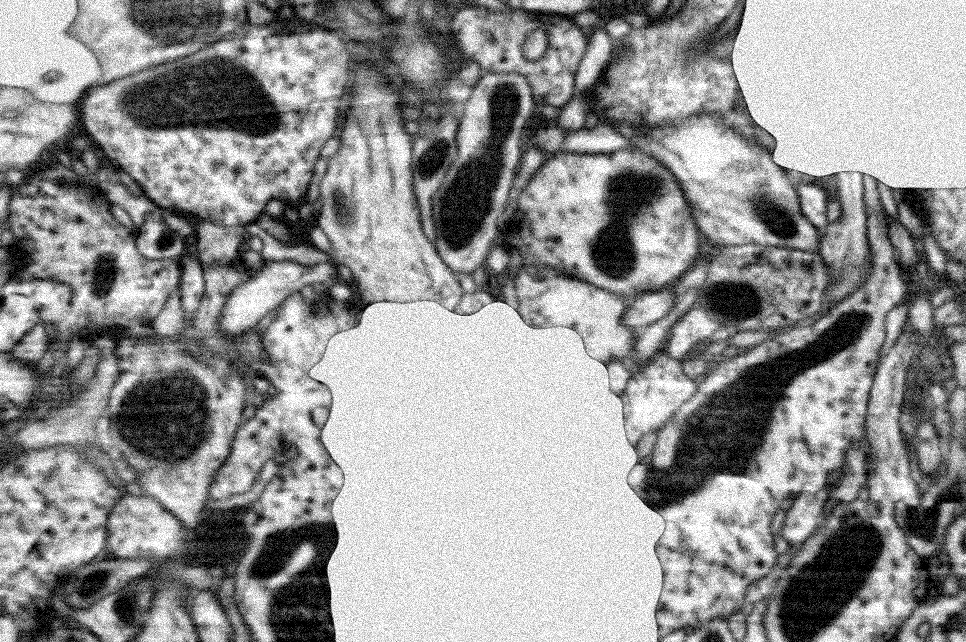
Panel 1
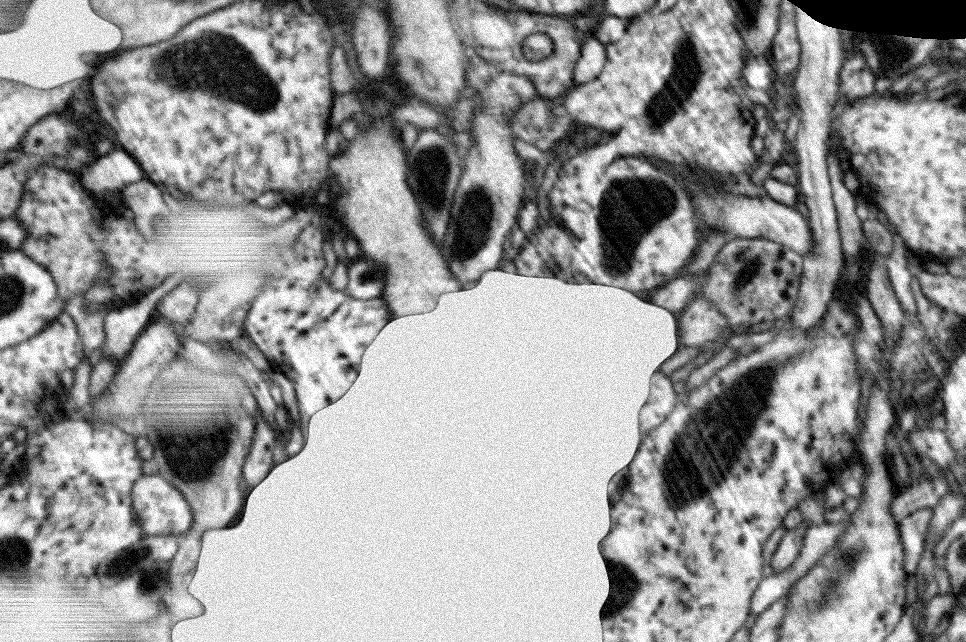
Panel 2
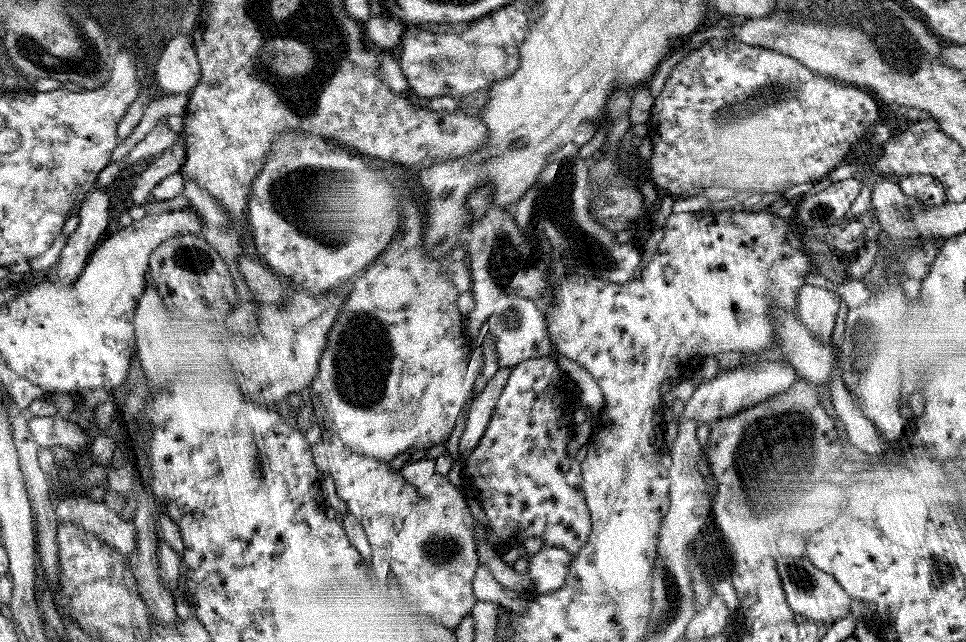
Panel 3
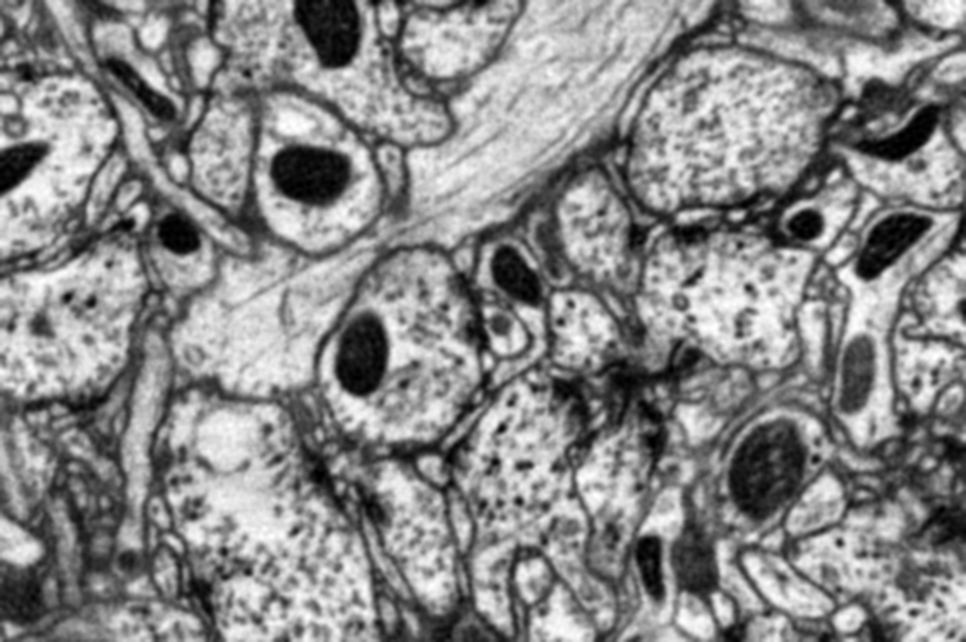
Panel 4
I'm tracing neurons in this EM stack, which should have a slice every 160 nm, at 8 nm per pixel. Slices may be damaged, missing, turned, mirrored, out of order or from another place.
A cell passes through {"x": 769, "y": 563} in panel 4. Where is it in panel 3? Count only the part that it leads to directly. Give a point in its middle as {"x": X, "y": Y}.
{"x": 816, "y": 595}

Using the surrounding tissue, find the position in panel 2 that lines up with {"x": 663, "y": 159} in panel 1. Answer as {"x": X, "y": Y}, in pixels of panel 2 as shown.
{"x": 653, "y": 179}

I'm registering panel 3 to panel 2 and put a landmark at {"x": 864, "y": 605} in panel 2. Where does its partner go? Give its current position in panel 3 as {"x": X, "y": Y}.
{"x": 85, "y": 595}

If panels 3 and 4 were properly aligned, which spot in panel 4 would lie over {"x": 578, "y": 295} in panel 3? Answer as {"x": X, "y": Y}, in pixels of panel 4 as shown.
{"x": 569, "y": 316}

